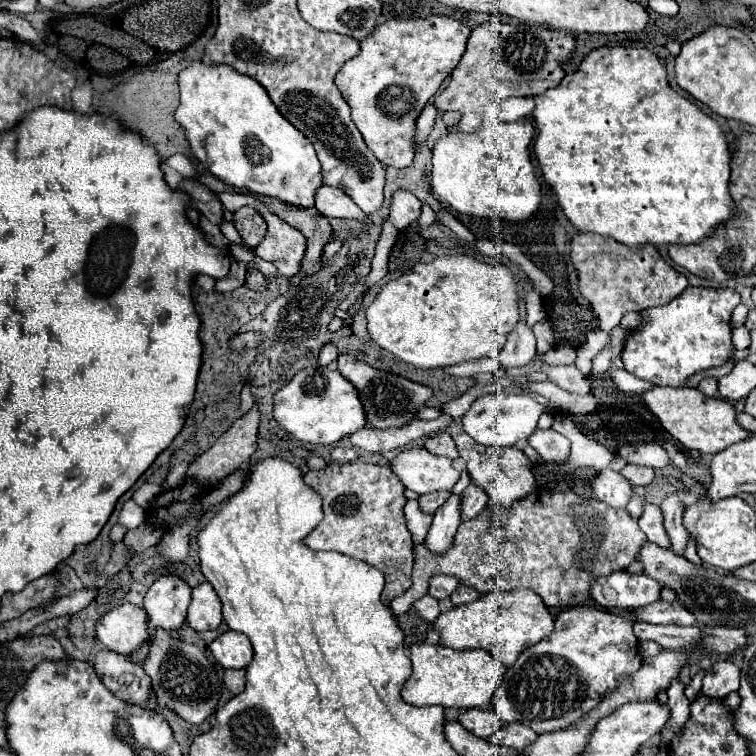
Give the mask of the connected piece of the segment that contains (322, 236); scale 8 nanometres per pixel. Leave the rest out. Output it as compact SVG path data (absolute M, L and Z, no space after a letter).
M241 192L241 194L251 196L251 198L259 200L261 204L265 204L269 212L277 214L289 226L295 226L307 238L307 252L309 254L305 254L305 258L303 258L303 266L299 272L301 278L307 278L307 276L321 270L321 266L323 266L321 250L329 242L333 228L325 216L321 216L317 212L317 208L293 208L281 200L256 195L253 192Z

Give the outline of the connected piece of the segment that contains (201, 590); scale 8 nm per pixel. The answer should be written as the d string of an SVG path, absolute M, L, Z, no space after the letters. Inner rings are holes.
M203 582L193 588L193 602L189 606L187 624L197 632L215 630L223 620L221 608L223 608L223 604L221 604L215 588L209 582Z

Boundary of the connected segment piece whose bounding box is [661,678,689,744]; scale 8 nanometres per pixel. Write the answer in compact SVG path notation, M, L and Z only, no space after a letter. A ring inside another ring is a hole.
M677 678L673 680L673 684L669 684L667 688L669 694L669 708L671 708L671 718L665 724L665 728L661 730L661 738L669 744L671 738L681 730L681 726L685 724L687 716L689 716L689 700L685 696L685 684Z

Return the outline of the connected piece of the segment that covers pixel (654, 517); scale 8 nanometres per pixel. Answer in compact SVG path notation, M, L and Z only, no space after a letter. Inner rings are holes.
M645 504L643 506L643 514L639 518L639 528L643 530L643 534L647 536L649 542L659 544L661 548L671 546L669 536L667 536L665 528L663 528L663 514L661 514L659 506L655 506L655 504Z

